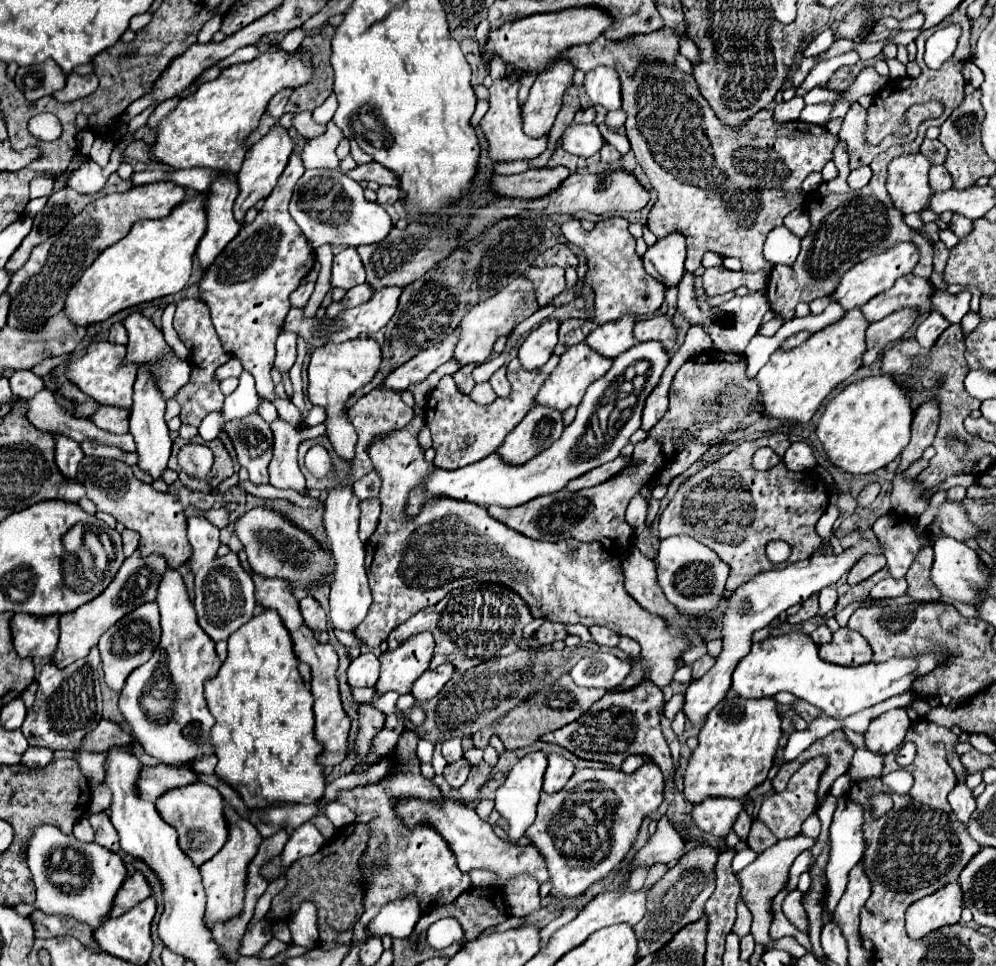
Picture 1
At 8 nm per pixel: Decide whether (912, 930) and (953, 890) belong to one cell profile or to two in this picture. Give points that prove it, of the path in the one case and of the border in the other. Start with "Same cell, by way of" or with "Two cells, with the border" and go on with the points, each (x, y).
Same cell, by way of (932, 908)

